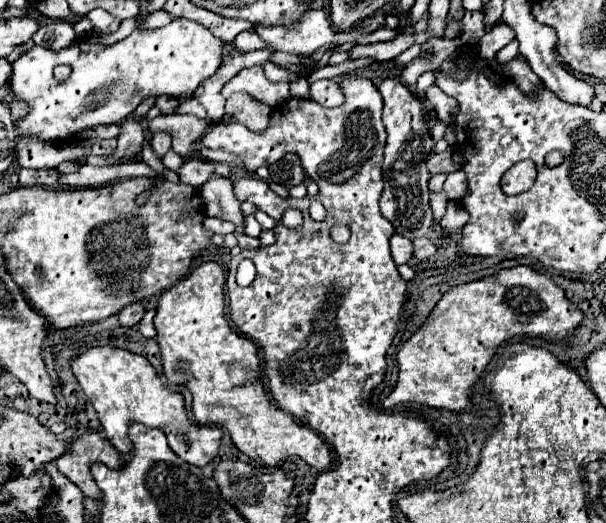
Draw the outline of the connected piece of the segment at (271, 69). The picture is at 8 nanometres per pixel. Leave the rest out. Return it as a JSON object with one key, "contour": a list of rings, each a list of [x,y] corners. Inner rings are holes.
{"contour":[[[266,62],[264,64],[264,72],[266,72],[266,76],[270,78],[270,80],[274,80],[274,82],[280,82],[280,80],[284,80],[284,82],[292,82],[294,78],[288,78],[290,74],[288,74],[288,70],[286,68],[282,68],[282,66],[278,66],[278,64],[274,64],[274,62]]]}

